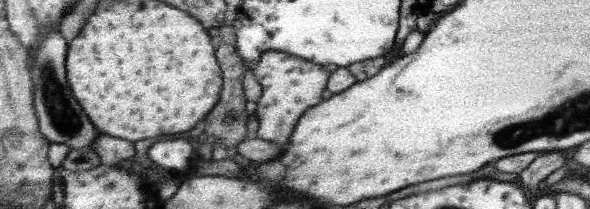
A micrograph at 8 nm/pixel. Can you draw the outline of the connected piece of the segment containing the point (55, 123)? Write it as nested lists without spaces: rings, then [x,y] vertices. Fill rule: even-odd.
[[[56,27],[46,41],[40,45],[40,53],[36,57],[36,63],[32,68],[32,77],[36,77],[36,109],[39,114],[39,122],[44,135],[51,142],[64,143],[72,149],[80,151],[96,150],[96,141],[100,139],[100,129],[90,121],[88,113],[82,109],[78,99],[72,93],[72,85],[68,83],[68,51],[70,41],[64,37],[60,27]]]

